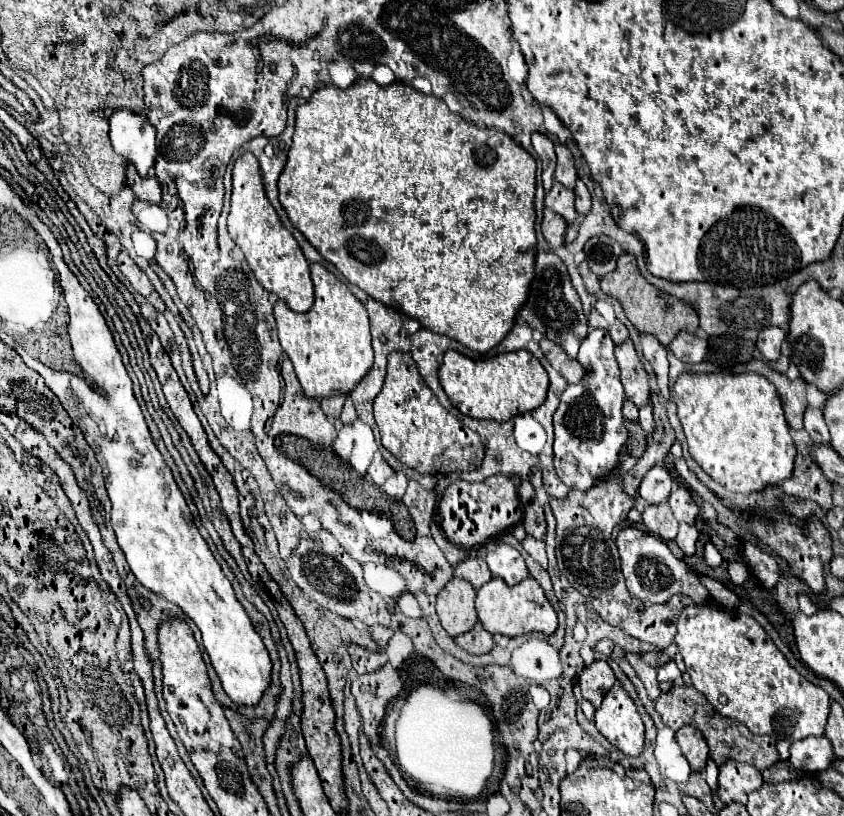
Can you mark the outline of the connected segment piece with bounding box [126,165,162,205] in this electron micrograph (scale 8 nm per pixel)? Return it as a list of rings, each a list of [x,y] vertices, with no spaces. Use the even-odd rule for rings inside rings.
[[[128,165],[126,185],[134,191],[136,199],[146,201],[146,203],[152,203],[152,205],[160,205],[160,201],[162,201],[162,189],[160,189],[160,183],[158,183],[156,177],[142,179],[138,175],[138,171],[134,169],[134,165]]]

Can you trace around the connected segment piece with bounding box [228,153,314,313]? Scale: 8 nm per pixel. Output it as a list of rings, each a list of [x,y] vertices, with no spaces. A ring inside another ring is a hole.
[[[242,153],[232,171],[232,199],[230,199],[230,215],[228,215],[228,233],[232,241],[244,251],[246,261],[256,275],[258,283],[268,291],[282,299],[294,313],[304,313],[314,303],[314,285],[310,279],[310,265],[298,247],[296,239],[290,231],[280,223],[274,207],[270,205],[260,177],[260,167],[254,155]]]

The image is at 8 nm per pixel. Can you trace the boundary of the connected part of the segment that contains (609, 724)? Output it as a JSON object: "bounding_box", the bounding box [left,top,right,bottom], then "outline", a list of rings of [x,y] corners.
{"bounding_box":[594,683,644,757],"outline":[[[616,683],[594,715],[596,729],[624,755],[638,757],[644,747],[644,725],[630,695]]]}

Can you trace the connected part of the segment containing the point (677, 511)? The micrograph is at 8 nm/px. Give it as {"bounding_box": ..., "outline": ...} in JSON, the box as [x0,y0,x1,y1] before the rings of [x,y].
{"bounding_box":[668,485,698,523],"outline":[[[676,485],[668,497],[668,505],[678,523],[694,523],[698,515],[698,505],[692,499],[692,493],[684,485]]]}

